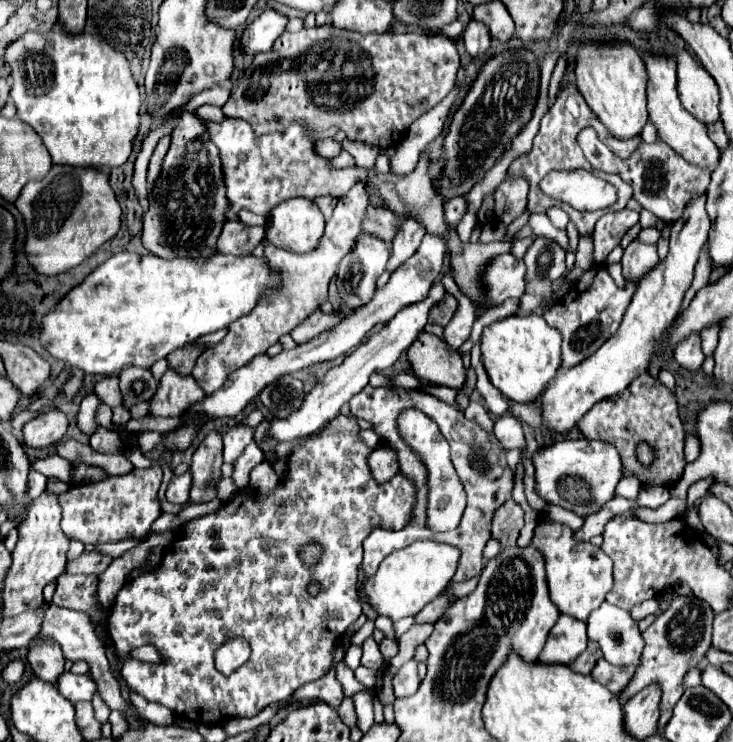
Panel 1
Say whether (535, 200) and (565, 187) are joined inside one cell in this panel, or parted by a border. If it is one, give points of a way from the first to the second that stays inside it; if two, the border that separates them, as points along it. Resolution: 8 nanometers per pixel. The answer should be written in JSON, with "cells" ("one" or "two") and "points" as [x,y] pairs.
{"cells":"two","points":[[540,184],[545,195],[563,200],[579,212],[597,211]]}

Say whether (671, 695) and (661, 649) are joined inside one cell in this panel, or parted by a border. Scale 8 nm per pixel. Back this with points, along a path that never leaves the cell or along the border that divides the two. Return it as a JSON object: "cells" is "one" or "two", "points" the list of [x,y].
{"cells":"one","points":[[668,672]]}

